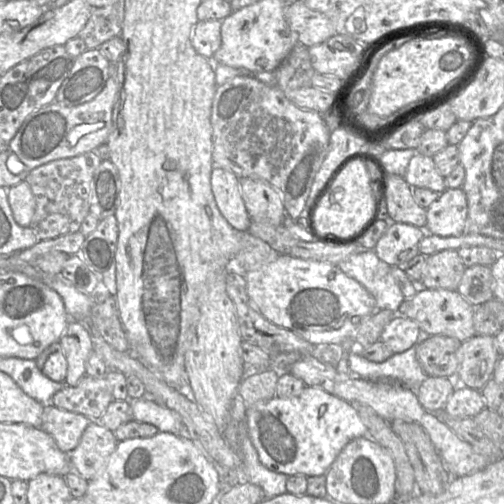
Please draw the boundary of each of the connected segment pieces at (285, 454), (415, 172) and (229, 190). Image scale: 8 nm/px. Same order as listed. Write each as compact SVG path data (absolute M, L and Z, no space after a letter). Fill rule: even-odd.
M306 386L294 397L259 401L246 409L249 438L259 461L271 471L287 476L326 475L342 451L353 439L368 436L356 405L326 392L321 387Z
M418 152L410 159L404 178L413 188L428 188L439 194L446 189L445 177L437 170L433 158Z
M213 167L211 190L221 215L229 225L235 230L247 231L252 220L241 196L239 180L234 173Z

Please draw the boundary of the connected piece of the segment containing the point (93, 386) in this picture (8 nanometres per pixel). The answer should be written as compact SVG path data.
M84 376L76 386L65 386L54 394L51 404L55 407L86 416L90 421L98 421L113 401L110 385L105 379Z

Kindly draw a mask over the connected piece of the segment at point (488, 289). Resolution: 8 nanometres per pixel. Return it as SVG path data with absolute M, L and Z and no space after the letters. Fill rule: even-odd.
M486 265L466 267L457 291L474 307L494 299L491 267Z

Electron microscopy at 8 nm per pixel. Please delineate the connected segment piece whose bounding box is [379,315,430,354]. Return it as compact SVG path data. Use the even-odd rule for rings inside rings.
M396 315L384 327L379 341L385 343L394 354L397 354L410 349L429 336L429 334L422 334L418 325L410 318Z

